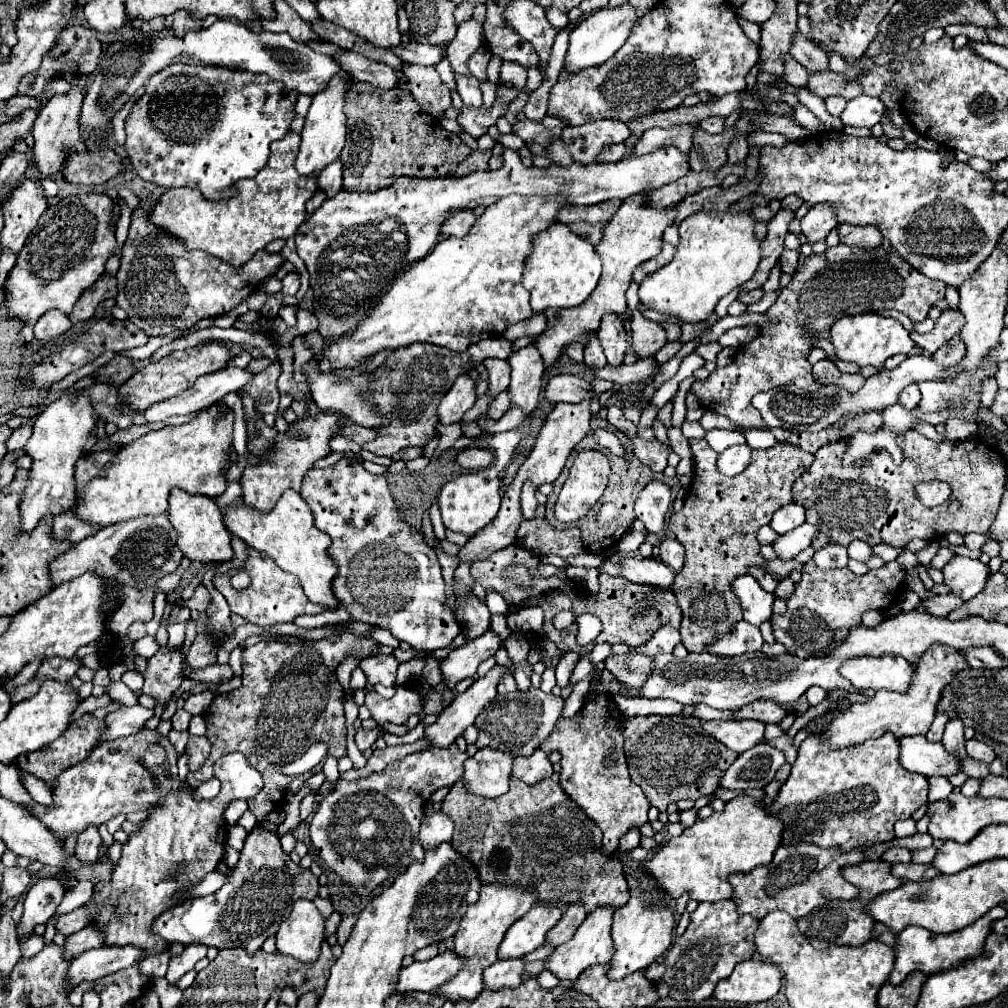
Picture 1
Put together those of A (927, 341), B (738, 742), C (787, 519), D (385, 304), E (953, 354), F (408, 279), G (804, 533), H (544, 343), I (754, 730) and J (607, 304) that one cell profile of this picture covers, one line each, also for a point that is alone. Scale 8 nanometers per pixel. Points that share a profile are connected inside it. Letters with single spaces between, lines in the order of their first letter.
A
B I
C
D F
E
G
H J

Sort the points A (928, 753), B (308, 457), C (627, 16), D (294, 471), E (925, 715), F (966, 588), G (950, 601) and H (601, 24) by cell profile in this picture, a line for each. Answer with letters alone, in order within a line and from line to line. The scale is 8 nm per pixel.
A
B D
C H
E
F
G

